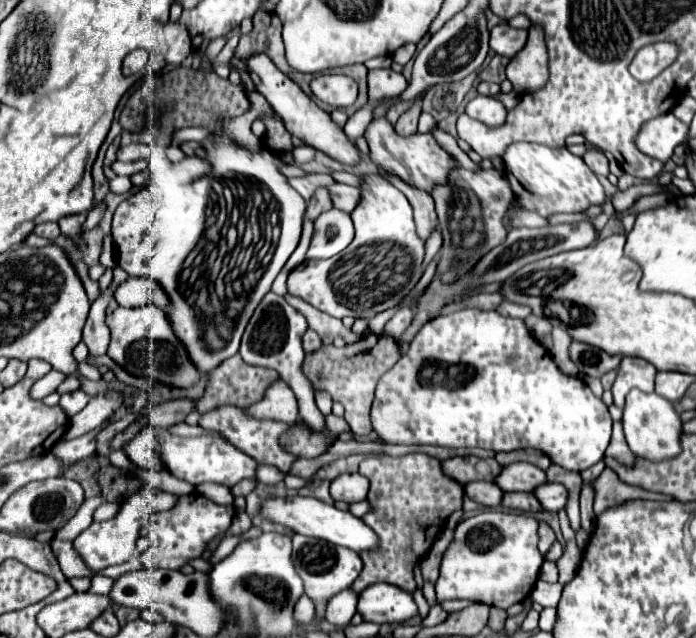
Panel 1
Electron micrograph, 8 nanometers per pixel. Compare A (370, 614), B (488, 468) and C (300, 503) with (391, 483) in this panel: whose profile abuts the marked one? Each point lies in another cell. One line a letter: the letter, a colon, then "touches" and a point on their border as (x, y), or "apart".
A: touches (387, 582)
B: touches (451, 475)
C: touches (375, 534)

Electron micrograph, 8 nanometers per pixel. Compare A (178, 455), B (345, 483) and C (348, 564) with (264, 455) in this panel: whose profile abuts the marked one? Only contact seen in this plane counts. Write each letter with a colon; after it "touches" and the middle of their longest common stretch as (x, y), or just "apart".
A: touches (236, 446)
B: apart
C: apart

